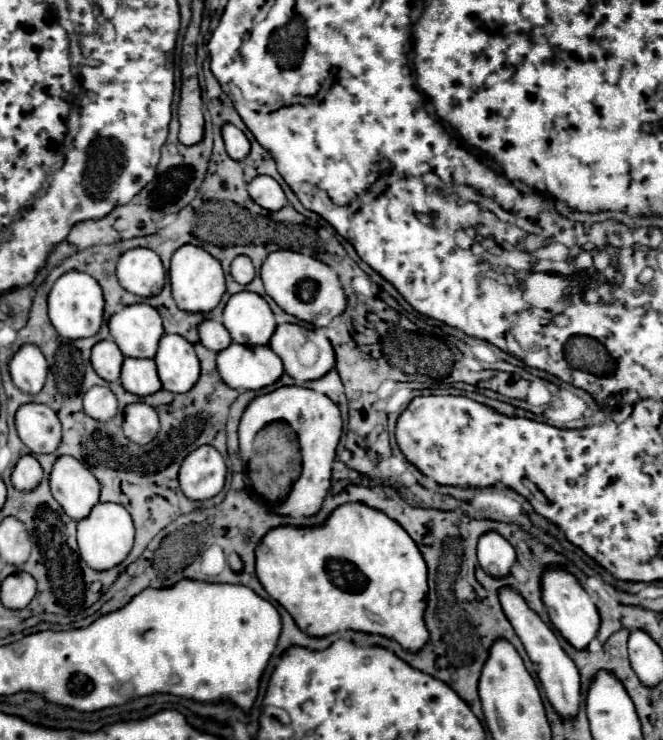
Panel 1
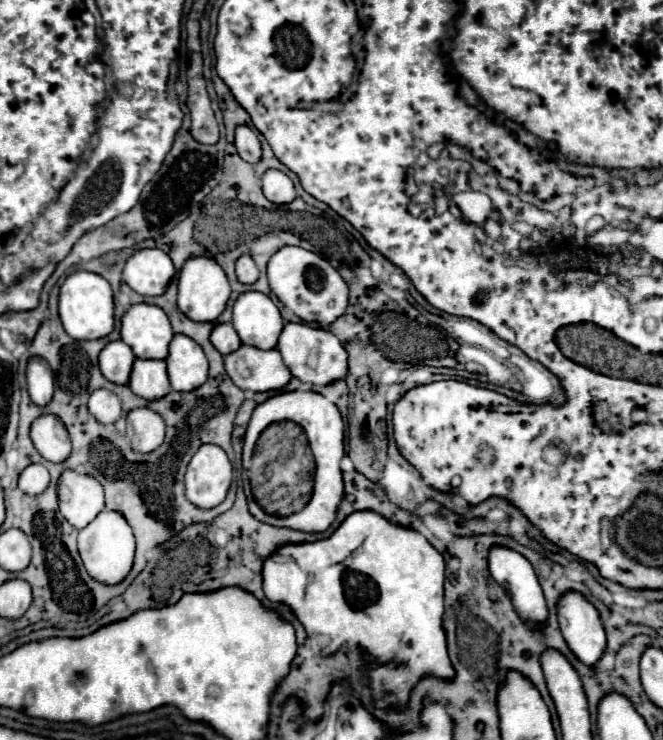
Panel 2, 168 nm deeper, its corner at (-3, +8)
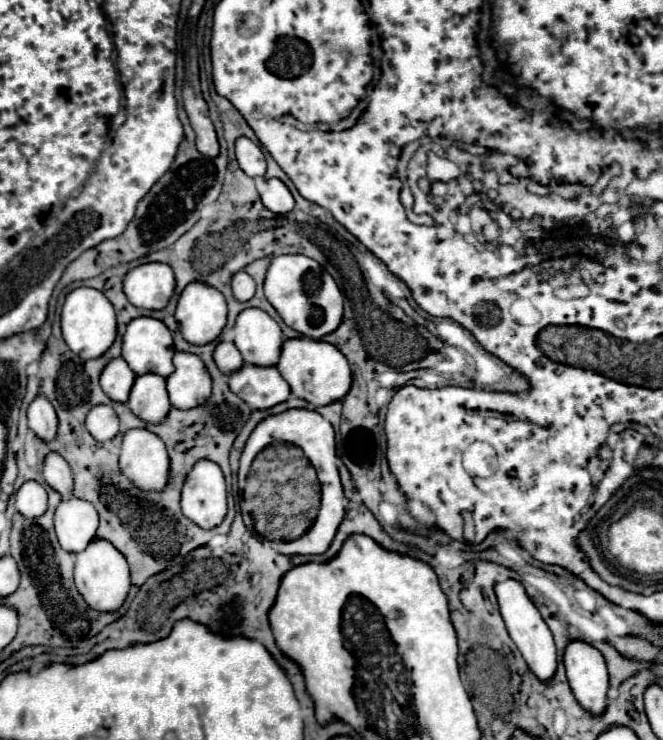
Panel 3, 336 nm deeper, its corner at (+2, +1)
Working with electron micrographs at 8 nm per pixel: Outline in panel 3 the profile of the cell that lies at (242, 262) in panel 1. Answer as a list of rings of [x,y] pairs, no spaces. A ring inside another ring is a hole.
[[[239,271],[233,275],[231,287],[237,301],[249,301],[255,295],[255,281],[245,271]]]

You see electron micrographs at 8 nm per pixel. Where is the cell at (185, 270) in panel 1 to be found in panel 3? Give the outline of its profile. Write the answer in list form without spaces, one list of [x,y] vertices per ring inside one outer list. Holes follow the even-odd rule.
[[[191,283],[179,295],[175,319],[191,345],[213,343],[227,323],[225,297],[205,283]]]

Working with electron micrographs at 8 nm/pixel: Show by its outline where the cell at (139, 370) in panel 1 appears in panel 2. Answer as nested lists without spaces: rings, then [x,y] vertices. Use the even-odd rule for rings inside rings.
[[[136,358],[132,372],[130,372],[128,386],[132,388],[134,394],[138,394],[146,400],[156,400],[156,398],[166,396],[170,392],[166,362]]]

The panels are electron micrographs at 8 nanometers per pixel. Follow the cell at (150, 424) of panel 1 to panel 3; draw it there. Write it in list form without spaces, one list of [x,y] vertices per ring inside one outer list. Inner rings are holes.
[[[131,429],[125,433],[119,467],[141,491],[163,491],[169,483],[167,447],[147,429]]]

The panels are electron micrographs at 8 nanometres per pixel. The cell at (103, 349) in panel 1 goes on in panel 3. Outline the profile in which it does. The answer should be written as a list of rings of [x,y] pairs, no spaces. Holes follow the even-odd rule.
[[[121,357],[113,359],[101,373],[101,389],[105,391],[105,395],[109,395],[109,399],[117,403],[127,403],[133,381],[135,373]]]

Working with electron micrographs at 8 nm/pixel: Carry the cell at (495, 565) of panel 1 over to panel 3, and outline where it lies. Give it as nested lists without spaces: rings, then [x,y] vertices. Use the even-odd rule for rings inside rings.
[[[507,579],[507,581],[495,585],[495,593],[497,593],[497,601],[499,601],[499,607],[501,607],[501,615],[503,615],[503,621],[507,625],[507,631],[509,631],[511,639],[515,641],[517,649],[521,651],[521,655],[523,655],[525,663],[529,665],[531,673],[537,679],[541,679],[543,683],[551,681],[551,677],[555,675],[555,669],[557,669],[555,643],[553,643],[553,637],[551,637],[551,631],[549,631],[547,623],[539,615],[533,601],[527,597],[523,585],[515,579]]]

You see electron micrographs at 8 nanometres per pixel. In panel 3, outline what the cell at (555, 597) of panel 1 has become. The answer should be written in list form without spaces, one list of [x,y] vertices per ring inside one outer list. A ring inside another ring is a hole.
[[[573,641],[565,651],[565,669],[579,705],[591,715],[601,715],[607,707],[609,689],[609,675],[603,655],[589,643]]]

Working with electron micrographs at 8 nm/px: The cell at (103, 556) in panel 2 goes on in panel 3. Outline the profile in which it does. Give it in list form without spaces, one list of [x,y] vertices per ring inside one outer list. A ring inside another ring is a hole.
[[[93,539],[85,551],[75,555],[75,585],[89,607],[101,613],[117,611],[129,593],[129,567],[125,557],[103,539]]]

